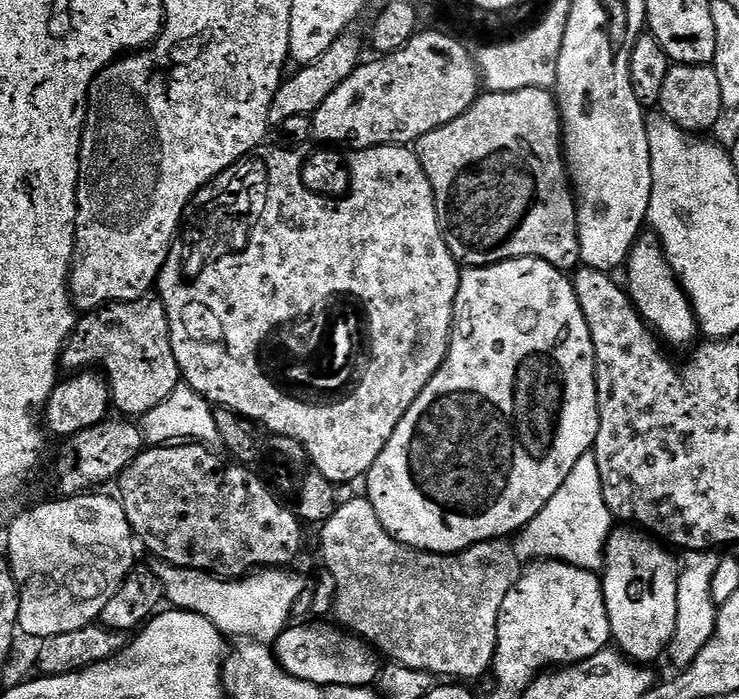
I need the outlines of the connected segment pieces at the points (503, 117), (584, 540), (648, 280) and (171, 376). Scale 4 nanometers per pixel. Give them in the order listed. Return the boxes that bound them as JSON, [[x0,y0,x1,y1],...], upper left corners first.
[[414,88,581,270],[515,452,614,573],[626,235,698,345],[62,294,182,418]]

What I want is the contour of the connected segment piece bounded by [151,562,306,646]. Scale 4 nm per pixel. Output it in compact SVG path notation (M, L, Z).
M163 562L153 563L151 570L158 582L162 582L165 601L173 609L202 614L202 618L210 621L225 637L240 636L236 638L244 642L256 640L269 646L275 645L276 639L289 627L294 602L298 602L298 594L306 590L306 584L292 570L278 568L257 570L234 580Z

